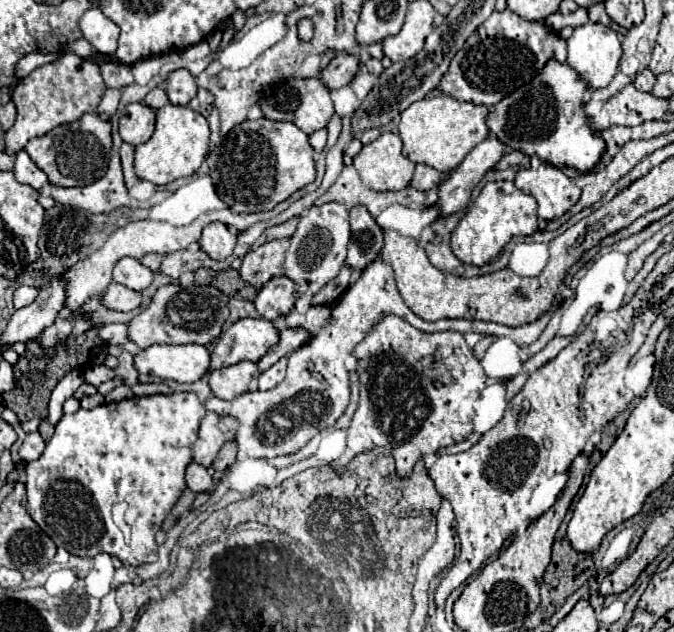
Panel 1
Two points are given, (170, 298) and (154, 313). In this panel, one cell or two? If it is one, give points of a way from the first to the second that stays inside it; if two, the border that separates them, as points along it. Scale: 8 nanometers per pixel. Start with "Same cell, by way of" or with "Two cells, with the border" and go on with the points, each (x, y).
Same cell, by way of (160, 303)

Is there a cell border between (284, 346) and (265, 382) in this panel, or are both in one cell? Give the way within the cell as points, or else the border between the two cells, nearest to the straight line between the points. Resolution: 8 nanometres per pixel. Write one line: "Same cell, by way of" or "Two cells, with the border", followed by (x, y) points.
Two cells, with the border (256, 378), (258, 378), (263, 372), (265, 372), (265, 370), (268, 370), (271, 366), (273, 366), (273, 364), (276, 364), (281, 358), (288, 357)

